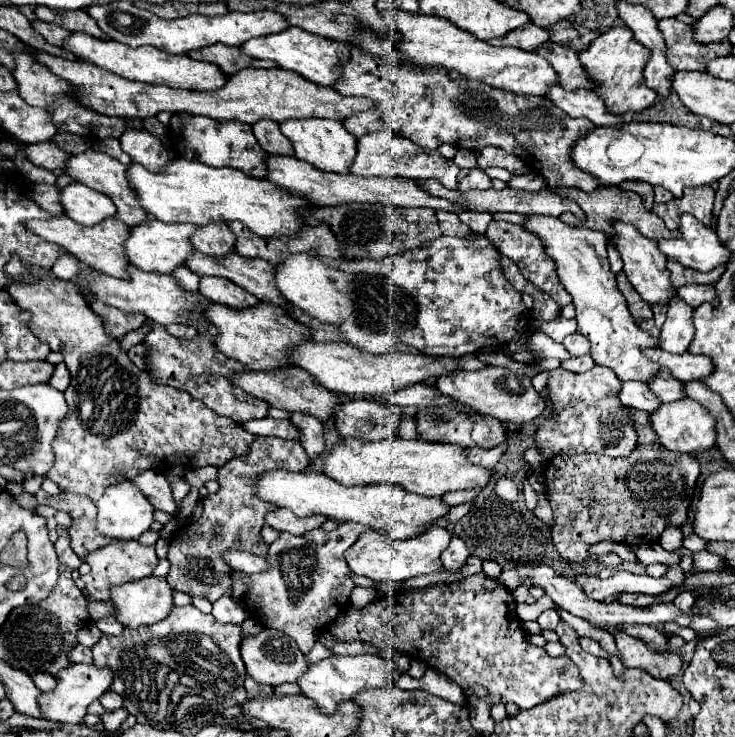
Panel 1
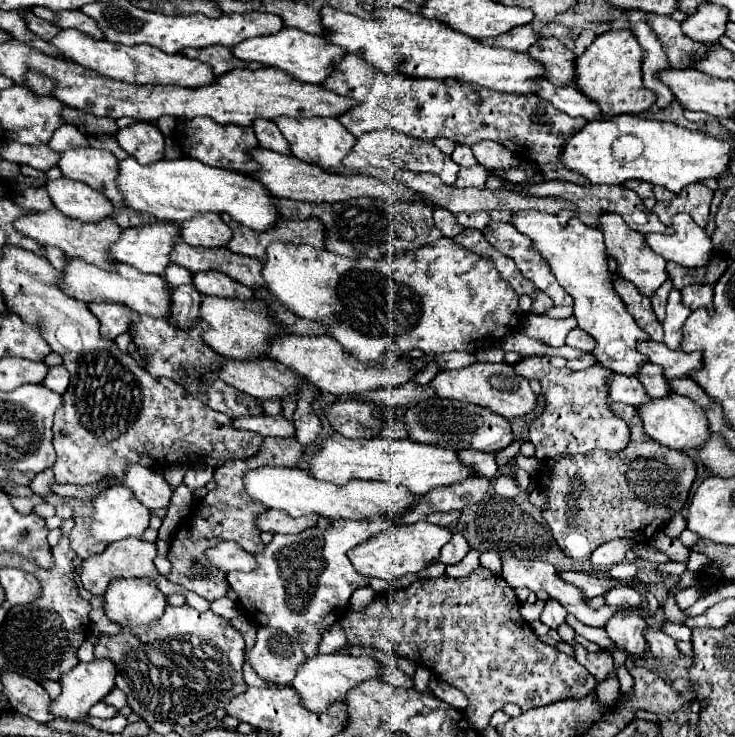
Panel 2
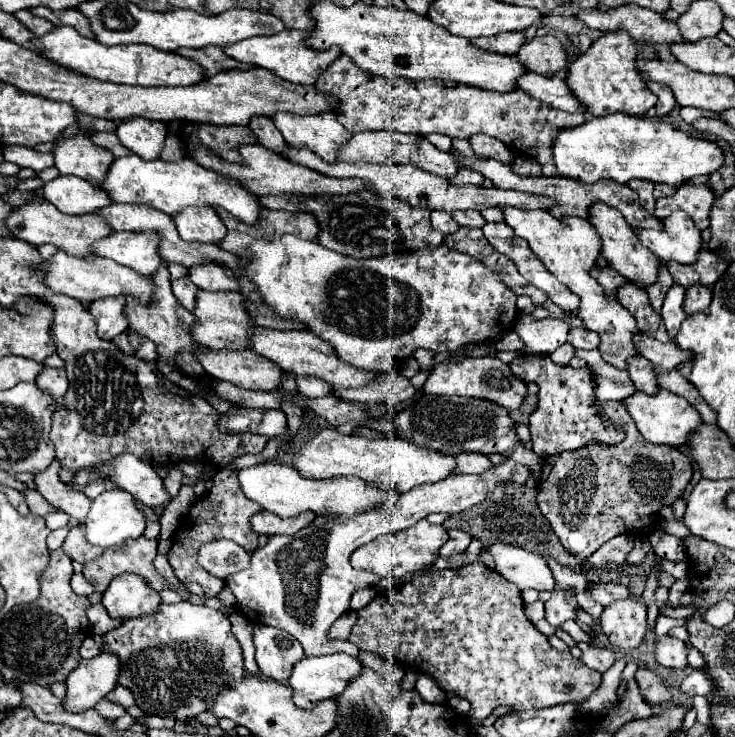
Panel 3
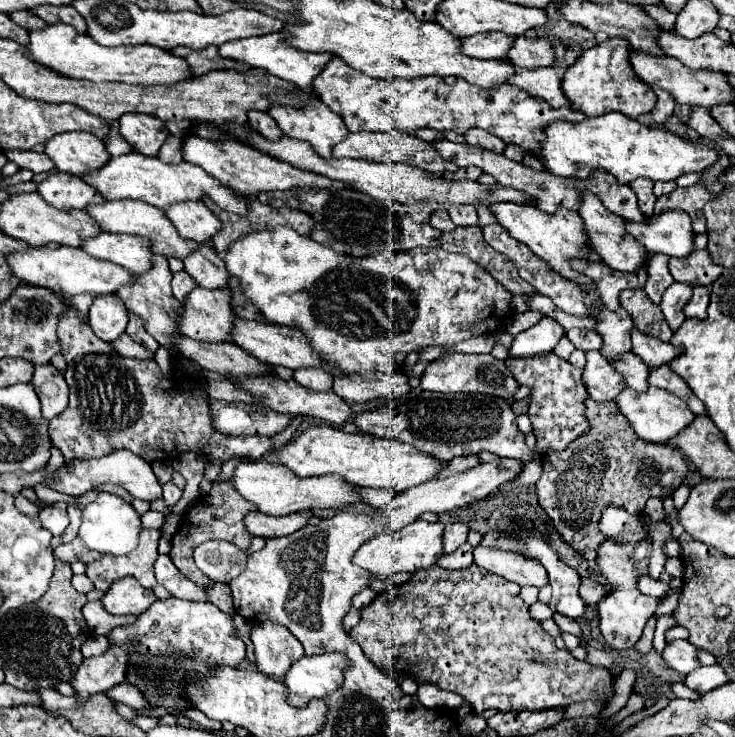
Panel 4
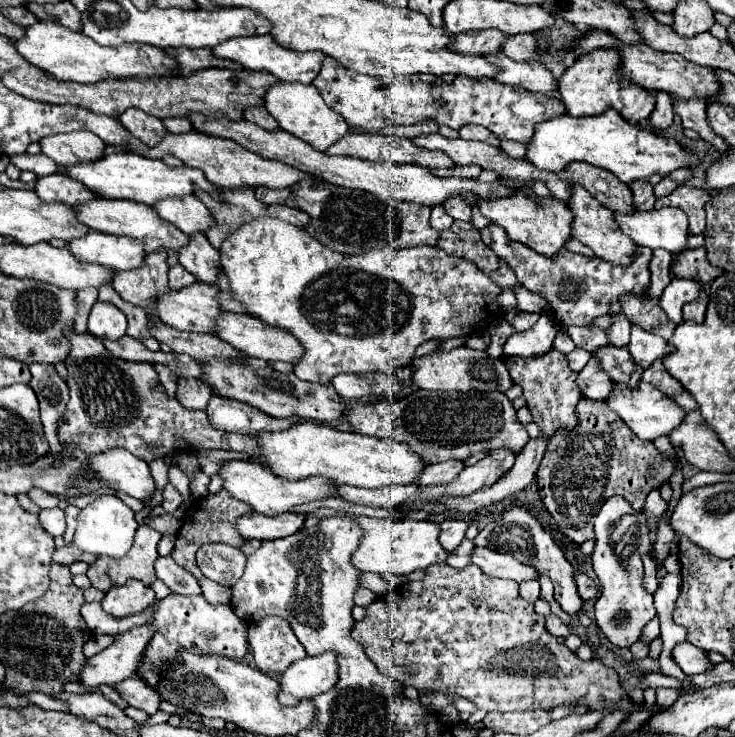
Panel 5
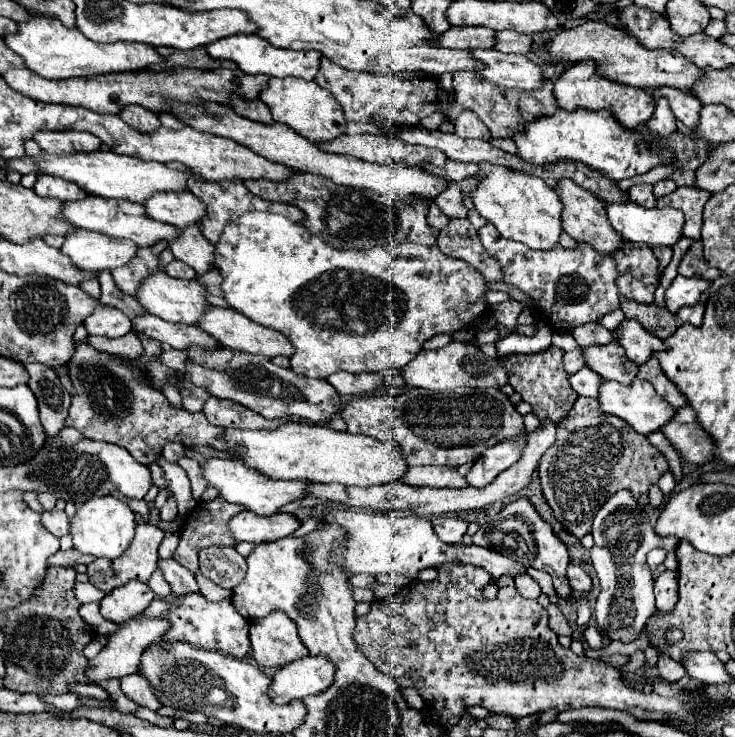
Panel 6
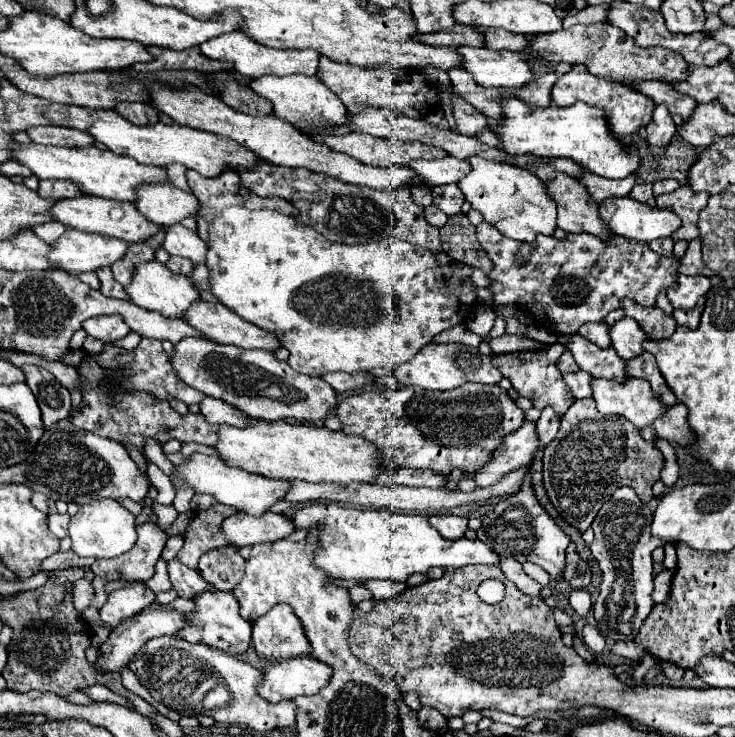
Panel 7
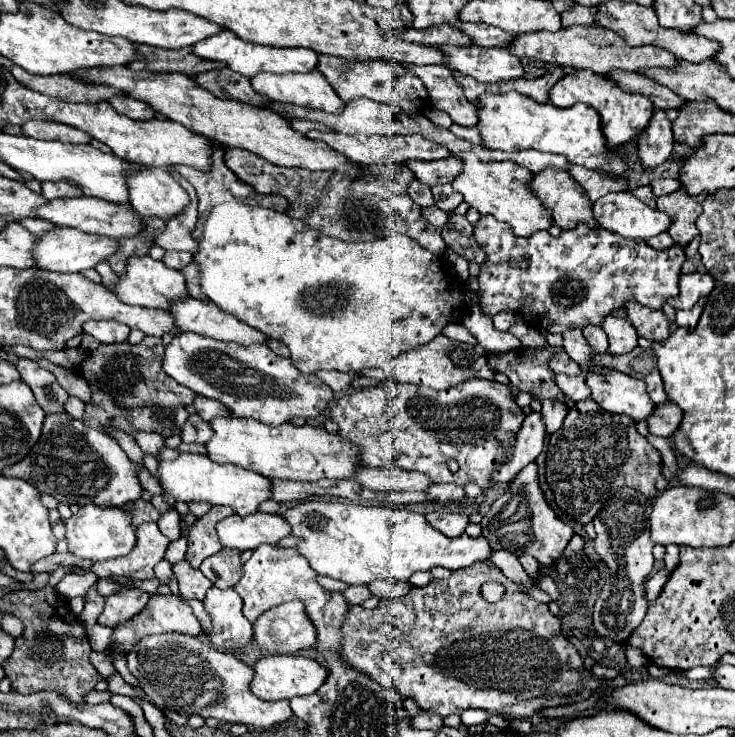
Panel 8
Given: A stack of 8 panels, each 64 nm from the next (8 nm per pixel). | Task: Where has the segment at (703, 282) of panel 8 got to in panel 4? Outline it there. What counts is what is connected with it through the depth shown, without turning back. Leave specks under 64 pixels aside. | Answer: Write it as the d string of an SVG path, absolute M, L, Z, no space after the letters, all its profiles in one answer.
M674 282L672 286L668 286L668 290L664 292L662 296L662 312L670 324L670 328L676 332L680 328L680 324L686 320L682 308L684 304L690 300L694 288L690 284L680 284L680 282Z

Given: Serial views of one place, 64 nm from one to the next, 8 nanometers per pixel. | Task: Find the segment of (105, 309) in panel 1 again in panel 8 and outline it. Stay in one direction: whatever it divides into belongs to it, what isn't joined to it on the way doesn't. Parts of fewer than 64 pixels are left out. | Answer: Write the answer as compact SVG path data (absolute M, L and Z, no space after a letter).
M88 320L84 324L84 332L92 334L98 342L112 344L112 342L126 342L130 328L126 324L114 322L114 320Z

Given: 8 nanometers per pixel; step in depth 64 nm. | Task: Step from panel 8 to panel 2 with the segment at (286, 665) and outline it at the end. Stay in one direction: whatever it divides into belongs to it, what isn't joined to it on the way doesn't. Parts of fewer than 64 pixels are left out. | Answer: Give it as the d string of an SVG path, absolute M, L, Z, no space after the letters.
M326 654L326 656L314 656L308 658L304 664L298 666L296 676L292 680L292 688L300 694L300 702L304 708L312 710L312 712L324 712L324 708L328 708L328 704L336 702L336 700L344 700L346 692L350 688L354 688L360 680L368 680L368 678L380 678L380 668L372 658L366 656L350 656L350 654Z

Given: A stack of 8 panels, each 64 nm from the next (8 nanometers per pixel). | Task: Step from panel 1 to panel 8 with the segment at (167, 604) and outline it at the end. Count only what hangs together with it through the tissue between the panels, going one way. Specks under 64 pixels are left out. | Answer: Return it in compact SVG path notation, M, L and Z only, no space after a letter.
M130 588L106 596L106 606L104 606L104 612L98 616L98 624L116 628L120 622L132 620L132 616L144 610L148 598L150 594L142 590L130 590Z

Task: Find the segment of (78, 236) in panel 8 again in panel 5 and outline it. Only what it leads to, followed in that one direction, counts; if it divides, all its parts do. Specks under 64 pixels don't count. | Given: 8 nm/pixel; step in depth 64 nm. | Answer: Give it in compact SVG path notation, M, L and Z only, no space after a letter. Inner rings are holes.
M90 230L86 236L70 240L68 250L76 260L88 264L100 264L114 270L128 270L140 264L140 256L144 256L144 246L138 240L128 240L124 236L108 236L102 232ZM122 264L122 266L108 266Z

